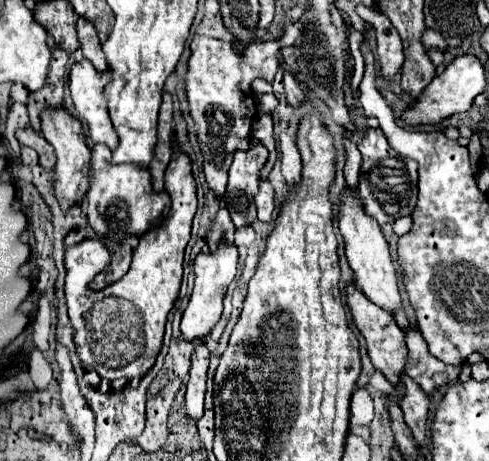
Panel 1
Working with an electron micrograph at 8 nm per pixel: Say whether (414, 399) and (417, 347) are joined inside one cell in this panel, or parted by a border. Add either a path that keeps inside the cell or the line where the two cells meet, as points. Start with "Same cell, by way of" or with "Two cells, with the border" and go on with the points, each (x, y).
Two cells, with the border (404, 373), (407, 374), (407, 376), (410, 376), (423, 389), (423, 392), (426, 392), (428, 394), (428, 397), (432, 398)

